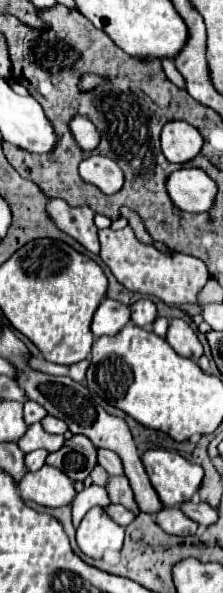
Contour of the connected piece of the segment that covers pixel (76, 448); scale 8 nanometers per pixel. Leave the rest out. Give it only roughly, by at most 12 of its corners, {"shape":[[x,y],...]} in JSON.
{"shape":[[83,435],[69,437],[47,465],[85,481],[97,449]]}

